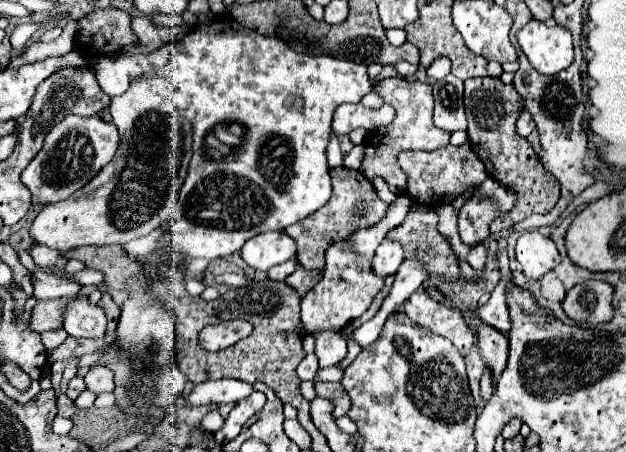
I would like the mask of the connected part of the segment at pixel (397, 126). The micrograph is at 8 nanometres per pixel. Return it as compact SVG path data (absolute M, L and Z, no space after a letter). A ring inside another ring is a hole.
M387 77L377 83L373 83L373 91L383 97L385 103L395 107L395 119L391 125L381 127L377 131L371 131L365 139L367 153L361 165L361 171L367 175L367 179L373 179L375 175L387 179L391 191L401 191L405 187L405 173L397 165L397 153L403 149L439 149L449 143L447 131L439 131L433 123L433 93L429 83L421 81L407 81L405 77Z

